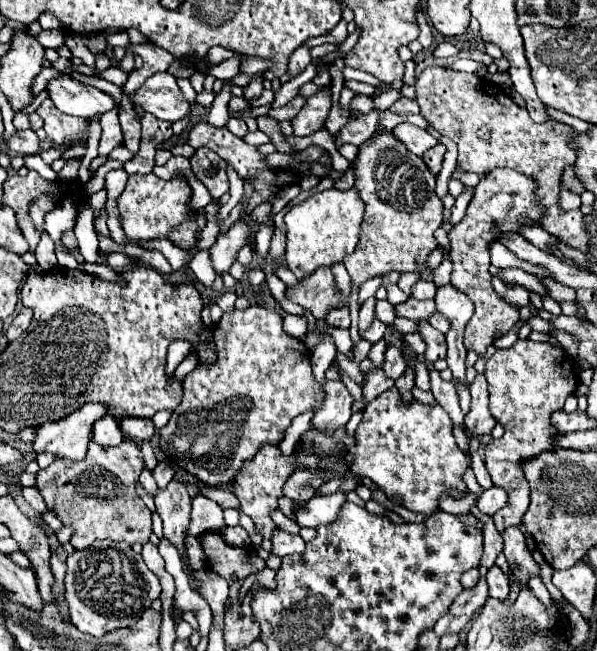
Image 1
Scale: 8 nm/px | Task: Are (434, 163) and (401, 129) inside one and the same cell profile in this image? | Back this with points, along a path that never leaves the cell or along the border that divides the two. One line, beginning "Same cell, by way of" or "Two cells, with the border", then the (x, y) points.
Two cells, with the border (422, 157), (428, 150), (430, 150), (430, 148), (433, 148), (436, 144), (439, 143)

